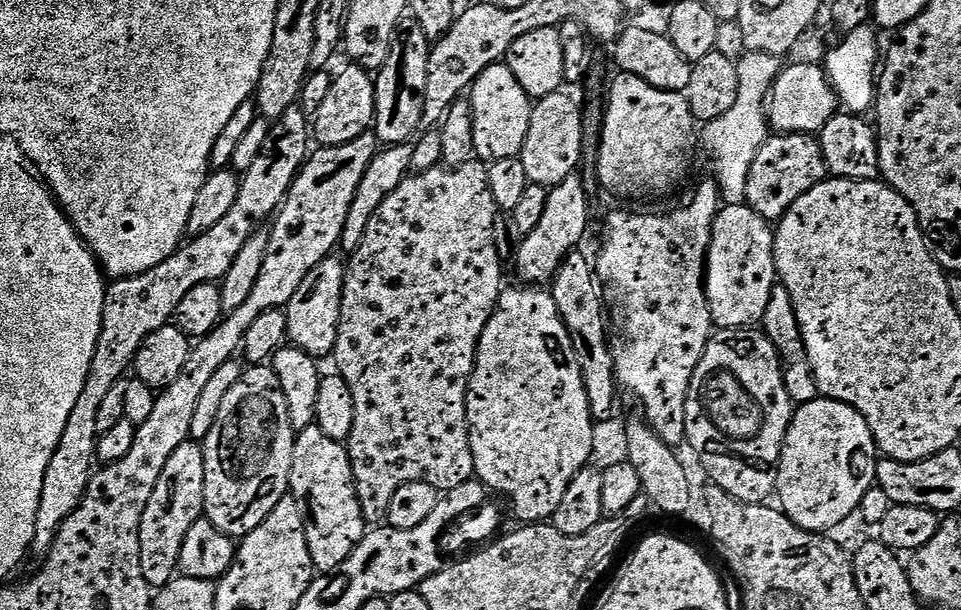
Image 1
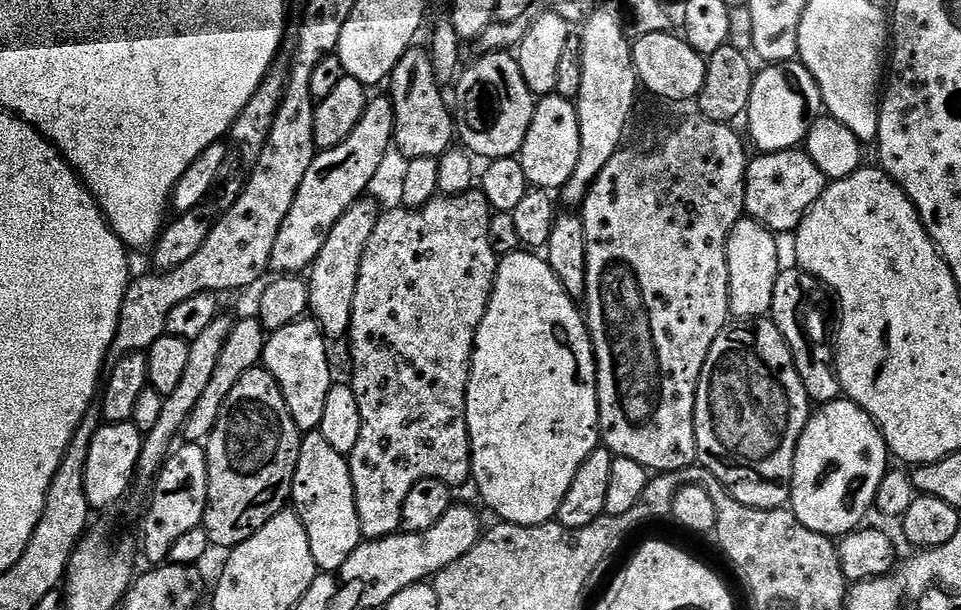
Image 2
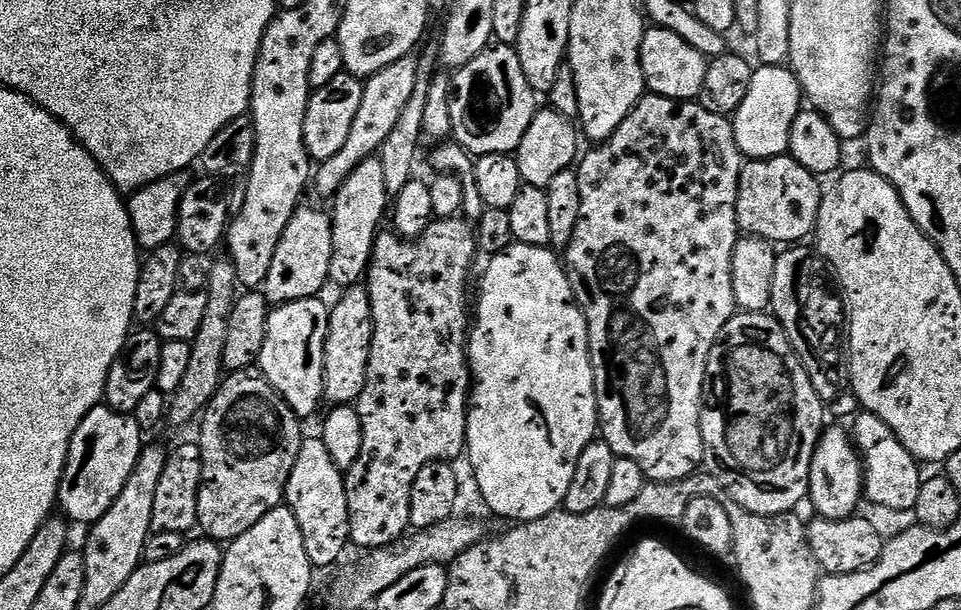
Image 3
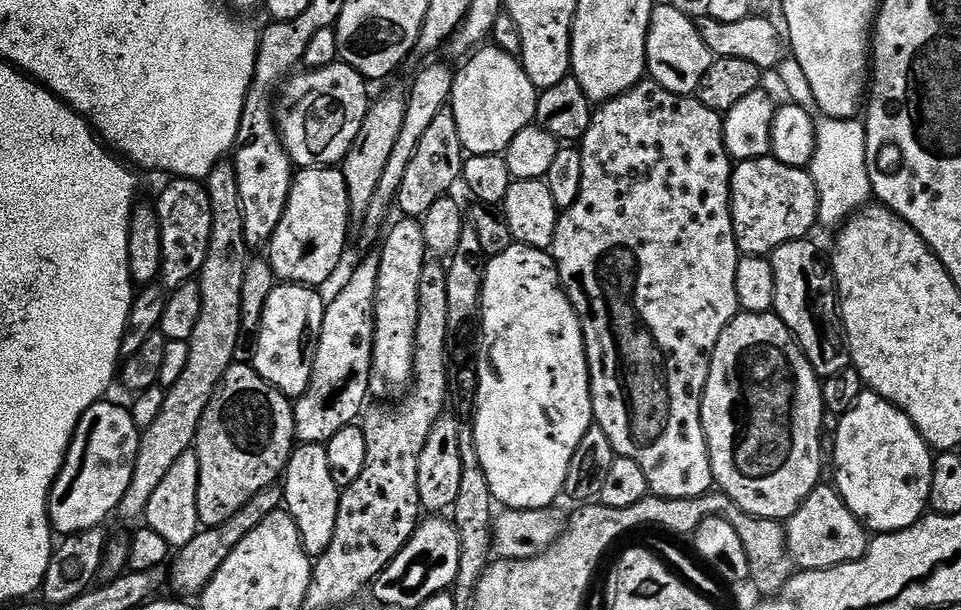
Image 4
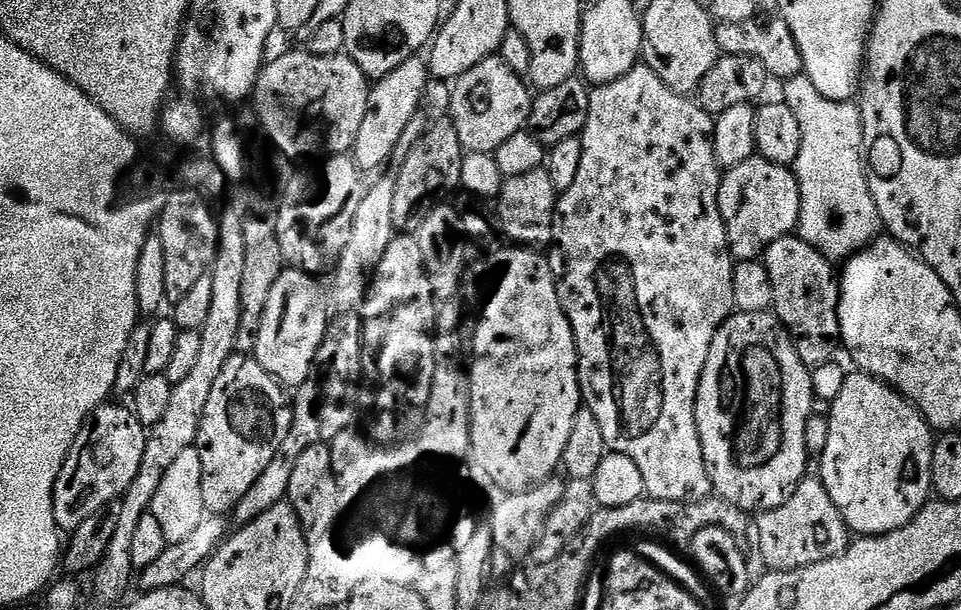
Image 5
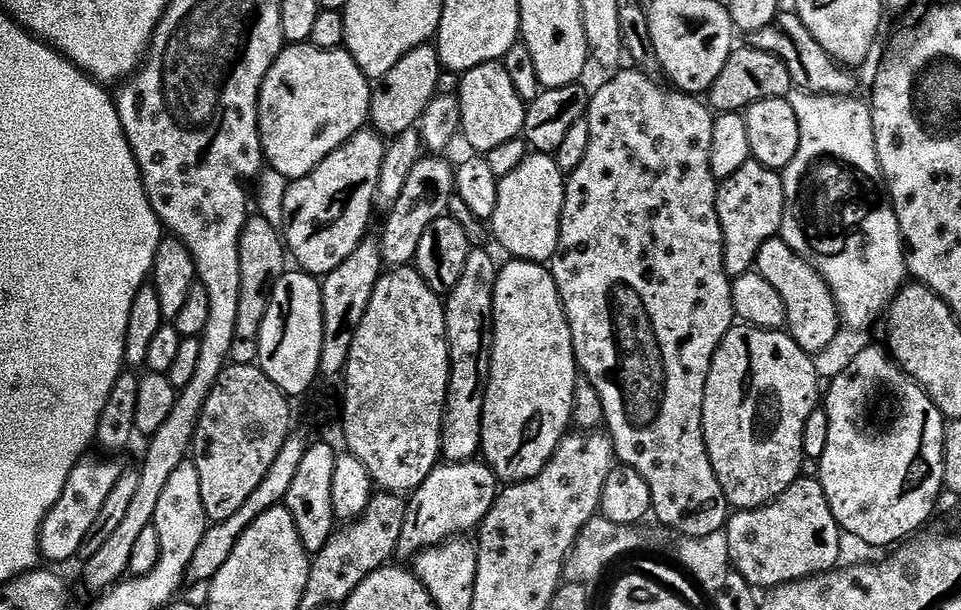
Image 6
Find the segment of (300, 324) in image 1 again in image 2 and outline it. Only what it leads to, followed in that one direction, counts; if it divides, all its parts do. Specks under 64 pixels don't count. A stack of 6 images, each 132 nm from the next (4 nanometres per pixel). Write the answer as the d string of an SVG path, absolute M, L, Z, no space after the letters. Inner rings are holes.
M361 198L334 222L334 230L326 238L326 246L312 263L308 281L308 312L319 324L329 341L349 335L354 310L354 290L358 286L358 270L362 266L362 254L368 249L370 234L380 221L382 208L369 198Z

